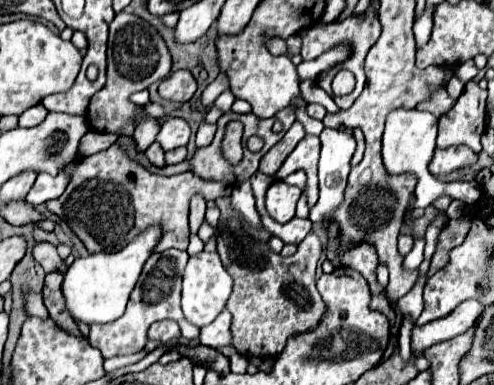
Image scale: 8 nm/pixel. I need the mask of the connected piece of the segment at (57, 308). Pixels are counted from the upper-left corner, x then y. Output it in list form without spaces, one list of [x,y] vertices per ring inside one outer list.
[[[52,270],[46,274],[46,284],[44,284],[44,304],[50,312],[50,318],[62,326],[66,332],[82,338],[82,332],[78,330],[76,322],[70,318],[70,314],[66,314],[64,310],[64,302],[62,302],[62,290],[60,290],[60,284],[62,284],[62,272],[60,270]]]

